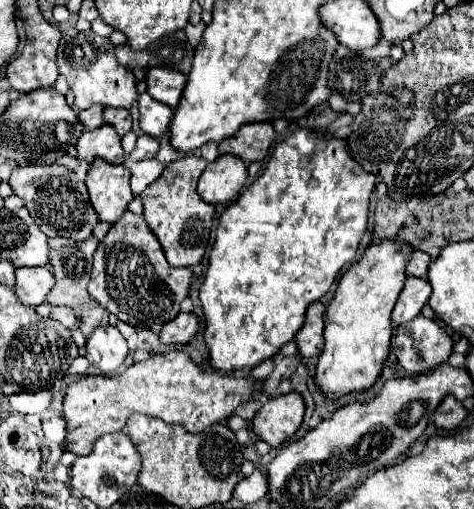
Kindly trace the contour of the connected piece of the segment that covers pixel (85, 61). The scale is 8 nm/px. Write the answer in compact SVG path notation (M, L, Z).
M71 26L59 42L57 64L59 64L59 74L69 82L75 94L75 106L79 110L85 110L97 102L115 108L131 108L139 100L133 68L119 64L111 40L97 36L93 30L81 32L75 26Z

